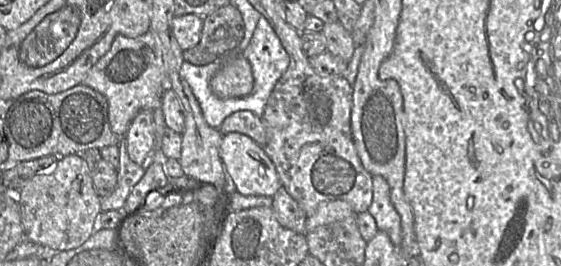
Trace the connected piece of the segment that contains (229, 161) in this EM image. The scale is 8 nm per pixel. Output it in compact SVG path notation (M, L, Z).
M238 132L223 135L220 157L227 172L225 189L229 193L237 190L245 196L262 195L273 198L277 190L282 186L272 160L266 155L263 148L247 135Z

